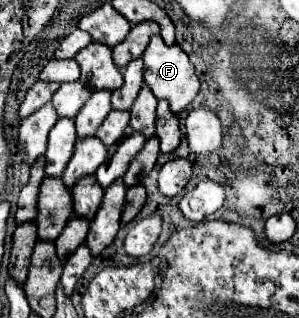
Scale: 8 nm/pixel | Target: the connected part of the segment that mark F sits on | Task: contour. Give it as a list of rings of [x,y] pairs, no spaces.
[[[153,35],[151,43],[147,45],[147,49],[143,53],[143,61],[145,61],[145,77],[143,77],[145,83],[151,87],[151,91],[157,99],[169,101],[173,113],[183,111],[199,93],[199,79],[195,75],[193,63],[189,61],[187,53],[177,43],[165,45],[161,35]]]

